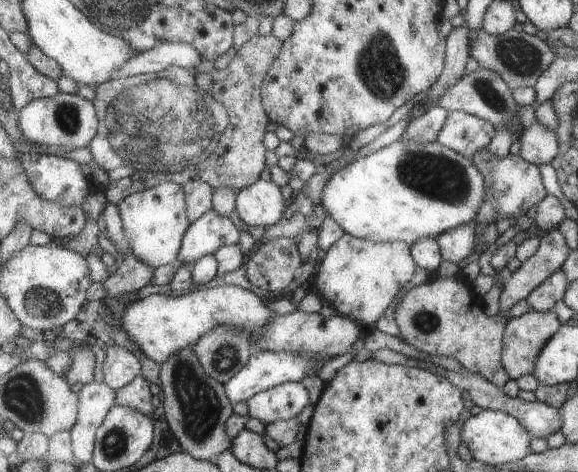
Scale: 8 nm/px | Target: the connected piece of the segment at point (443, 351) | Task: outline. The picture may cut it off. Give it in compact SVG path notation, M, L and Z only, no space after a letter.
M457 277L437 279L433 282L426 281L407 291L395 310L396 323L400 329L399 337L408 345L426 354L445 355L456 359L471 374L478 374L481 378L501 388L509 380L502 365L503 332L508 319L498 313L490 317L484 315L478 299L472 297L470 293L472 293L470 287L464 285L464 281Z

